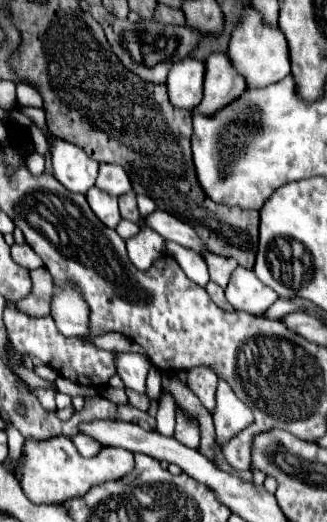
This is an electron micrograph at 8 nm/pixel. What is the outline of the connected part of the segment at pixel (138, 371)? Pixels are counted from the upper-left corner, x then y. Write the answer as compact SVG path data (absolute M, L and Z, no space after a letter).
M114 352L114 360L116 372L122 378L124 386L136 392L146 392L146 374L150 370L148 358L130 352Z

